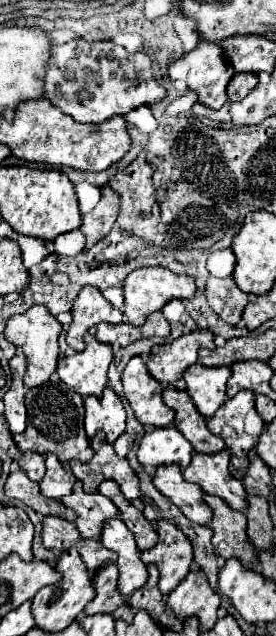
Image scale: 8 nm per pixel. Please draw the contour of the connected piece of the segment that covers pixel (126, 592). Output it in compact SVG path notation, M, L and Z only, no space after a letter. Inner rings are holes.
M119 517L107 519L101 543L103 547L117 553L117 567L119 567L117 589L123 597L131 597L147 581L147 567L139 559L139 549L135 545L131 531Z

